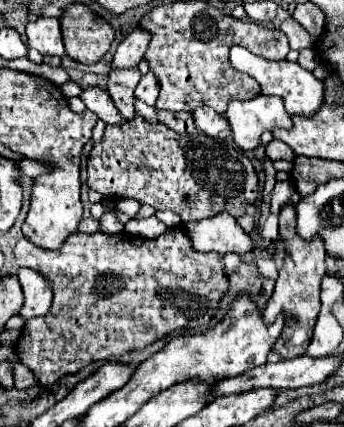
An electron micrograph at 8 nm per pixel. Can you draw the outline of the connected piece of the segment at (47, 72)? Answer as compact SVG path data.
M45 63L33 65L33 71L31 71L31 73L39 75L39 77L43 77L43 79L55 83L55 85L63 85L63 83L71 81L69 73L67 73L63 67L49 67L49 65L45 65Z

